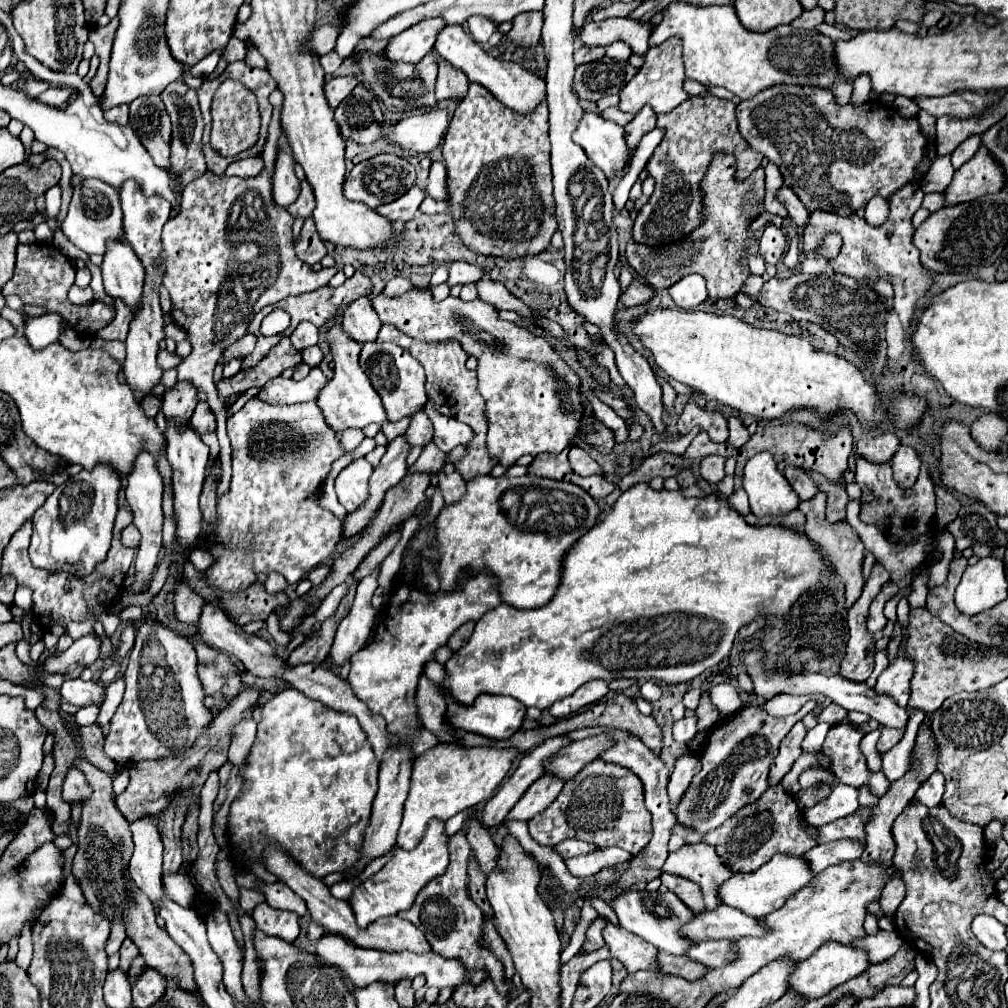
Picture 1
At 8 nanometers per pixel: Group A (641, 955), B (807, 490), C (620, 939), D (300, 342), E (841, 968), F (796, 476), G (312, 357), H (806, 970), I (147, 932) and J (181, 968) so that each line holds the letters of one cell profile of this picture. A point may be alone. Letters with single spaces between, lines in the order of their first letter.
A C
B F
D
E H
G
I J

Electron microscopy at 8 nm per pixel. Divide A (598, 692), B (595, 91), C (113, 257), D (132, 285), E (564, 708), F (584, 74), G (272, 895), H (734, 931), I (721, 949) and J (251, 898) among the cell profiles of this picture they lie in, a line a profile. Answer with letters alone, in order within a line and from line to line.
A E
B F
C D
G
H
I
J

